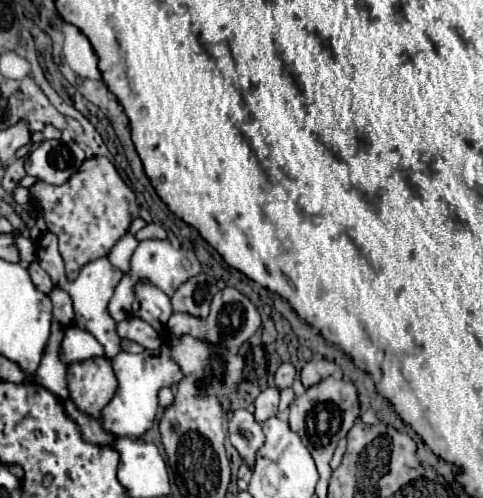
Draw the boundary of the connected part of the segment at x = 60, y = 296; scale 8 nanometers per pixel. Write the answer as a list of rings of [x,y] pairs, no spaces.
[[[53,288],[49,298],[53,302],[55,322],[59,322],[61,326],[69,326],[73,322],[73,304],[71,304],[71,298],[67,296],[67,292],[59,290],[59,288]]]

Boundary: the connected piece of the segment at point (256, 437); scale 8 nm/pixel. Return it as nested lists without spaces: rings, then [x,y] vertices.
[[[233,410],[227,426],[231,444],[243,456],[245,464],[255,464],[255,452],[259,450],[259,444],[263,444],[263,432],[261,426],[255,422],[253,414],[247,410]]]

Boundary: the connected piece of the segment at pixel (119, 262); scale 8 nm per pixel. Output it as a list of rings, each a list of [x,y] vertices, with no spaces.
[[[127,232],[127,234],[123,236],[123,240],[119,240],[119,244],[115,244],[115,248],[111,248],[111,252],[109,252],[111,264],[113,264],[115,268],[127,272],[127,268],[131,266],[131,256],[133,256],[137,244],[139,244],[139,242],[135,240],[135,236]]]

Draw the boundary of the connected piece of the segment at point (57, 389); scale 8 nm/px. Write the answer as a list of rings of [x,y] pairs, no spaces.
[[[53,322],[51,338],[49,338],[47,348],[45,348],[41,366],[39,366],[37,374],[35,374],[35,382],[41,384],[41,386],[45,386],[55,396],[67,400],[69,398],[67,396],[67,384],[65,384],[67,366],[59,360],[59,344],[61,344],[61,340],[63,340],[63,328]]]

